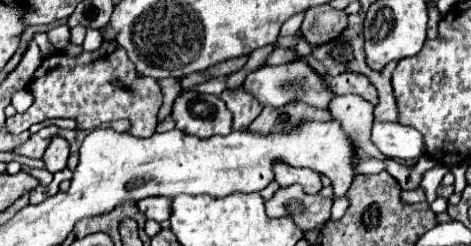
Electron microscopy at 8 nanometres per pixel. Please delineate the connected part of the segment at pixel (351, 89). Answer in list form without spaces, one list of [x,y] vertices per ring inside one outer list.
[[[345,72],[335,76],[331,80],[331,90],[335,90],[335,94],[359,94],[365,100],[377,104],[377,90],[363,74]]]

